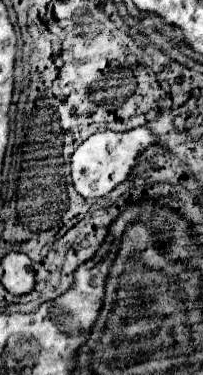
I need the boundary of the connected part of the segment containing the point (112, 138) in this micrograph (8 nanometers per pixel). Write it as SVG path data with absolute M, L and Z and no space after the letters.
M135 127L131 131L101 131L91 137L87 137L71 155L71 179L75 185L75 191L83 197L103 197L107 195L115 185L127 179L131 167L135 165L137 155L153 145L157 139L147 127Z

